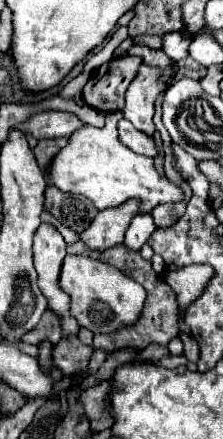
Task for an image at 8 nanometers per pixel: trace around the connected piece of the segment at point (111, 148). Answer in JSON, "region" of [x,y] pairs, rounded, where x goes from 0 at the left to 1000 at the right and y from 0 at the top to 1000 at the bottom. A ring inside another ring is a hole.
{"region":[[[484,255],[466,292],[386,282],[341,296],[305,314],[305,328],[260,346],[260,355],[242,355],[224,383],[206,383],[215,419],[242,419],[278,437],[368,442],[404,451],[439,478],[538,469],[574,451],[637,456],[628,483],[682,483],[682,474],[726,460],[816,456],[816,433],[726,405],[664,355],[628,355],[538,328],[520,301],[520,282],[538,278],[538,269],[547,255]]]}

